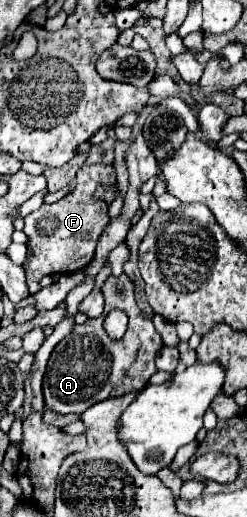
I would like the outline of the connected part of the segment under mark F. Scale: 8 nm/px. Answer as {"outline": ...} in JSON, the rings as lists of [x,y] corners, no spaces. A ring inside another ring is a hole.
{"outline":[[[84,166],[78,170],[78,188],[72,194],[54,204],[44,204],[40,210],[24,218],[24,232],[28,234],[28,242],[32,248],[32,256],[24,262],[30,294],[36,294],[40,290],[38,282],[42,276],[78,272],[86,268],[86,264],[90,264],[90,260],[94,258],[98,236],[102,234],[102,228],[110,222],[106,202],[96,200],[92,194],[98,182],[114,182],[114,178],[116,176],[112,166]]]}

